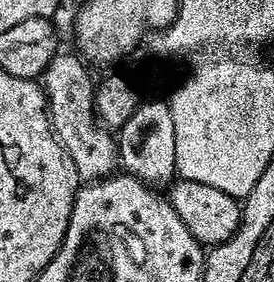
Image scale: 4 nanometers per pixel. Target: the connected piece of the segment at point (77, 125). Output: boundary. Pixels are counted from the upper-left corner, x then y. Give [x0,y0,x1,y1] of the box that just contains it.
[41,52,119,183]

